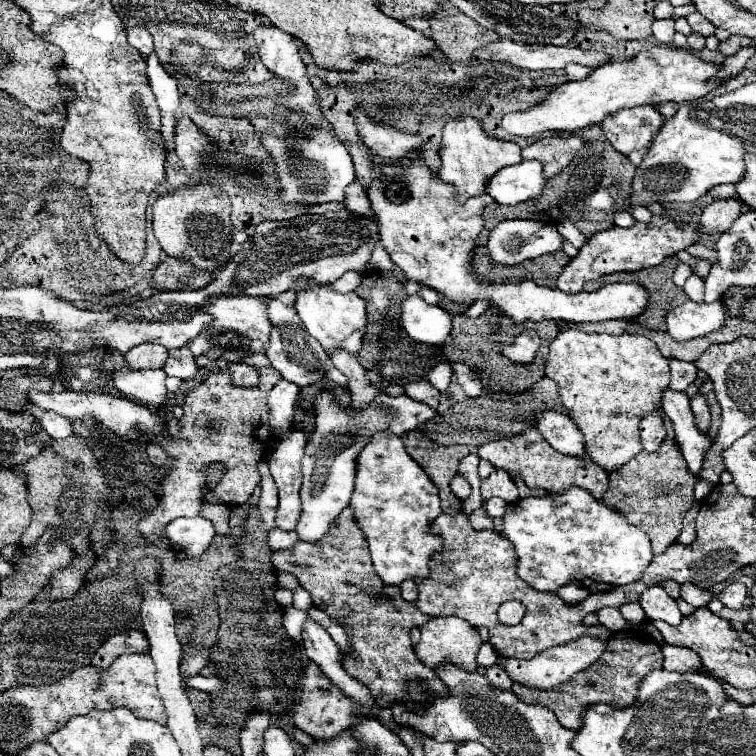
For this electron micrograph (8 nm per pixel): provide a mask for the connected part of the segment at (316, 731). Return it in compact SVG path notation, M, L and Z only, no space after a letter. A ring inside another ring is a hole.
M310 664L302 686L302 698L294 712L296 726L316 740L330 740L342 730L348 730L352 724L356 724L358 714L364 714L364 712L350 698L346 698L336 686L332 686L328 678L322 674L322 670L318 670L318 666Z

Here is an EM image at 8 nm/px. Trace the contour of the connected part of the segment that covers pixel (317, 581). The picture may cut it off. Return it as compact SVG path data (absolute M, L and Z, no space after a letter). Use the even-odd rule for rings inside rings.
M344 508L340 516L332 522L328 534L314 544L296 542L292 550L282 550L272 554L272 564L278 570L296 574L300 586L304 586L314 606L326 612L330 618L336 618L350 634L350 652L344 658L344 668L350 676L366 684L380 706L390 708L396 702L406 704L408 684L416 682L424 688L426 698L446 698L448 686L426 668L414 654L410 642L410 630L428 622L428 614L422 614L414 602L408 602L400 596L398 586L388 586L380 582L378 574L372 570L368 542L360 530L354 510Z

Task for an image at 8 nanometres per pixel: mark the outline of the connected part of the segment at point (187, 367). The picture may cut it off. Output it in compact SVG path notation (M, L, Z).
M188 346L180 350L172 350L168 360L166 360L166 374L176 376L182 380L194 380L200 374L200 366L196 364L196 358L188 350Z

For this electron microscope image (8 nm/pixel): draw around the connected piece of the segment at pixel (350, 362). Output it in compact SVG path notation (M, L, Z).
M340 352L340 354L332 354L332 362L348 378L348 388L352 396L348 408L364 410L380 394L380 388L370 382L368 372L360 366L358 358L348 358L348 354Z

